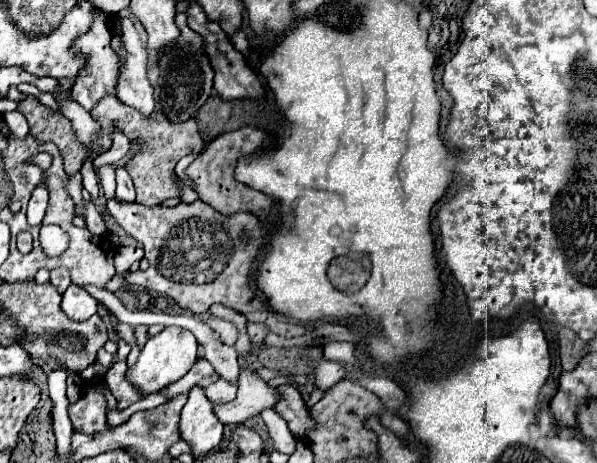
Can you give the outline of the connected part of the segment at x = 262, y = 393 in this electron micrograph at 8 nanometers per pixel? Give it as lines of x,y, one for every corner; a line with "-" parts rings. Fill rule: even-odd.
242,368
238,377
238,396
228,404
218,404
214,408
216,416
224,424
238,424
266,408
274,408
276,400
280,400
280,392
260,380
252,368

